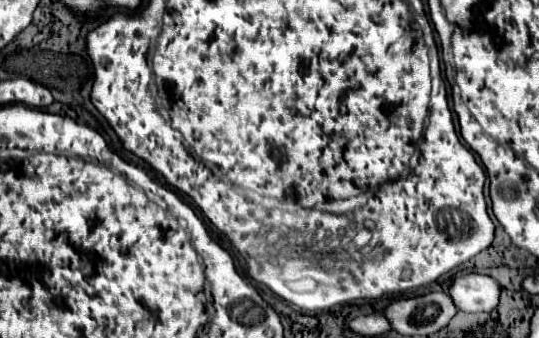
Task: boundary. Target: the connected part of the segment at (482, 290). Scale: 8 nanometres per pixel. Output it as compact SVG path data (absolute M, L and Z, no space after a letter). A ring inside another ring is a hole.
M461 275L455 277L449 287L449 297L457 311L477 313L477 311L493 311L499 303L501 287L495 279L487 275Z

